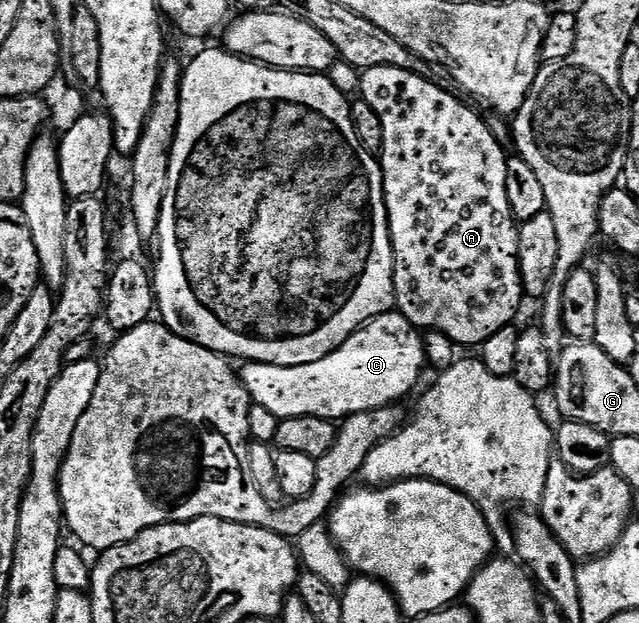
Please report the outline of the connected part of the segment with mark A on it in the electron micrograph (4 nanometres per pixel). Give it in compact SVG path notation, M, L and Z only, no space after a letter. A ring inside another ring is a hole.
M377 66L362 69L359 77L358 95L363 96L362 103L371 108L381 118L383 126L383 150L381 163L383 166L383 201L387 207L387 225L393 246L395 259L395 308L414 328L426 330L432 328L443 336L448 336L455 344L475 344L482 346L497 330L508 327L511 320L519 312L525 301L521 270L519 269L519 224L513 210L509 206L509 193L505 191L505 170L509 159L504 145L495 140L491 133L490 123L482 120L467 104L462 104L451 92L446 92L431 78L419 76L409 70L397 70L393 66Z

